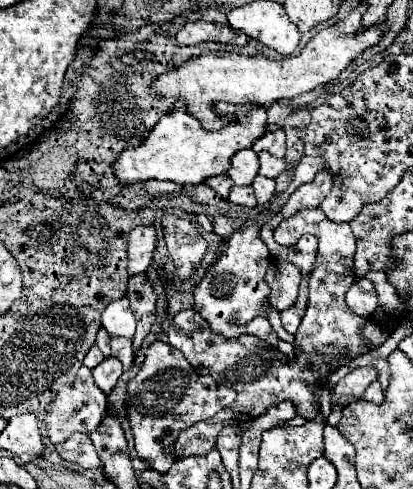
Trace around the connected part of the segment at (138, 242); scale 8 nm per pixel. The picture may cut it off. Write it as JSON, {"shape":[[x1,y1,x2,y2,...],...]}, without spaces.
{"shape":[[135,227,129,237,127,237,127,255,129,255,129,263,127,263,127,271,129,275,139,275,145,273,149,263,151,263,151,255,155,251,155,243,157,243,157,235,155,235,155,227]]}

